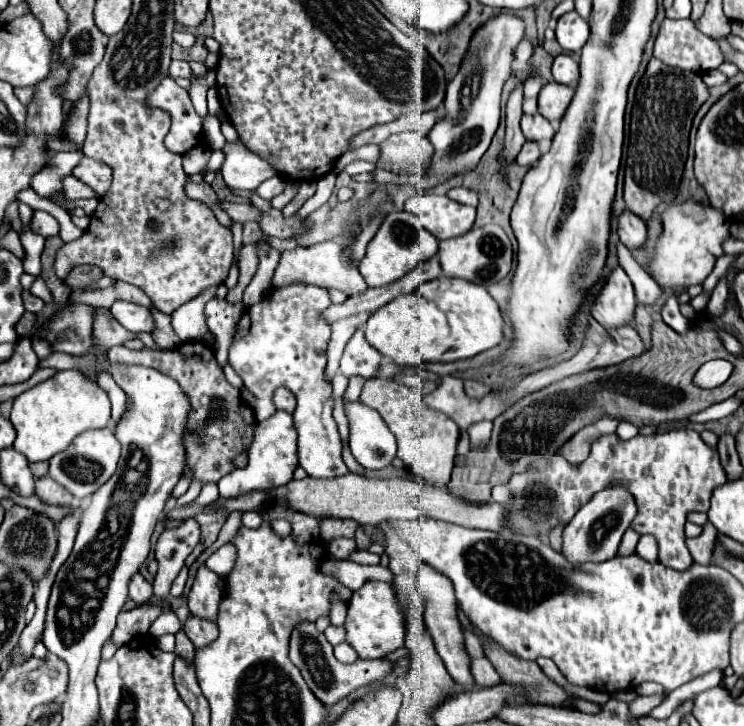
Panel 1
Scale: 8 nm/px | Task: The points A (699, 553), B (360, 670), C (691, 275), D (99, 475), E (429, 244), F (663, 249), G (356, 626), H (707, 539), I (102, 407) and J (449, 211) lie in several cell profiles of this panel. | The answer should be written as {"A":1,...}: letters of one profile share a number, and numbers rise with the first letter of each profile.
{"A":1,"B":2,"C":3,"D":4,"E":5,"F":3,"G":6,"H":1,"I":7,"J":8}

